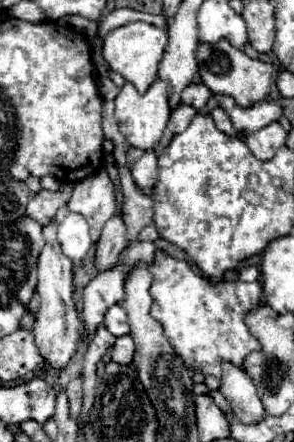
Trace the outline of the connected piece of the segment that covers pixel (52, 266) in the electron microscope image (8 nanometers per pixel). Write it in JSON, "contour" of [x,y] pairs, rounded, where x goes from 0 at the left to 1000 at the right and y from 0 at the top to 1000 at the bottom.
{"contour":[[[187,500],[167,505],[160,514],[146,514],[146,532],[153,532],[160,550],[153,550],[153,559],[133,577],[133,595],[126,595],[126,613],[133,613],[126,663],[139,672],[139,699],[119,722],[112,762],[126,771],[133,799],[153,808],[153,817],[180,835],[214,839],[235,826],[235,817],[248,812],[248,803],[262,799],[269,767],[276,767],[276,717],[269,717],[255,681],[248,681],[248,590],[235,581],[221,581],[221,572],[207,568],[187,523],[194,523]]]}

